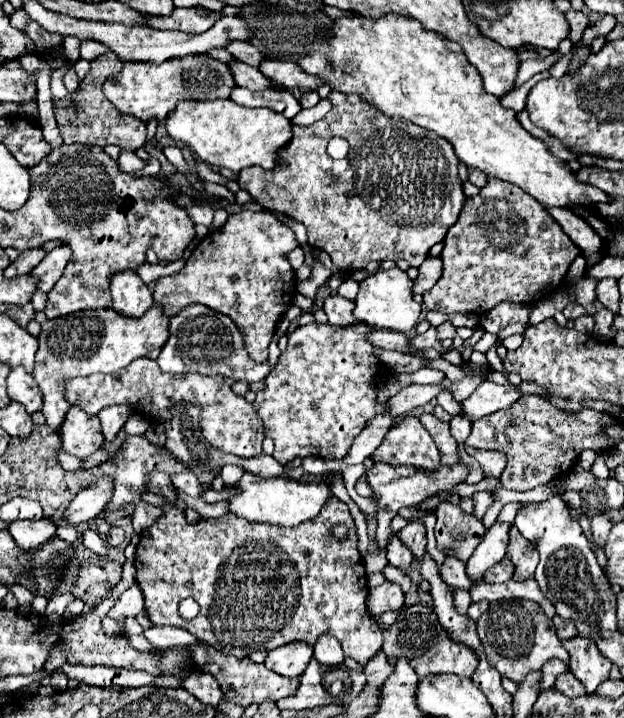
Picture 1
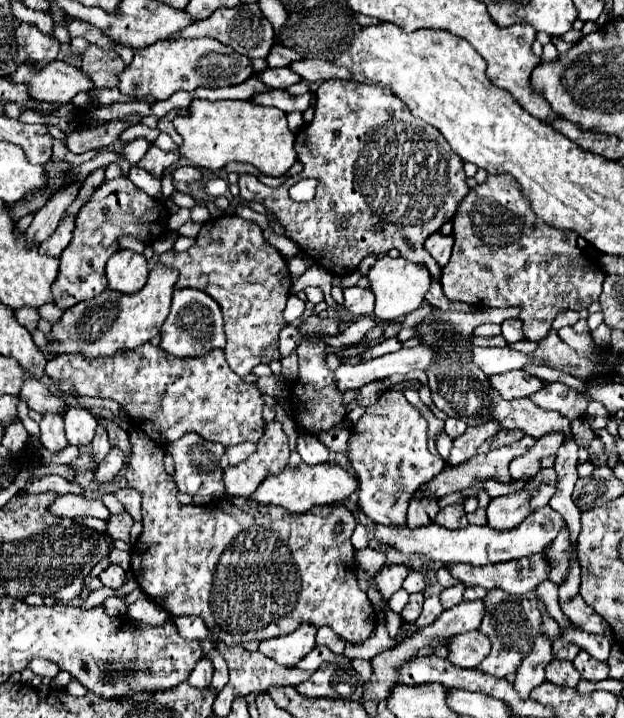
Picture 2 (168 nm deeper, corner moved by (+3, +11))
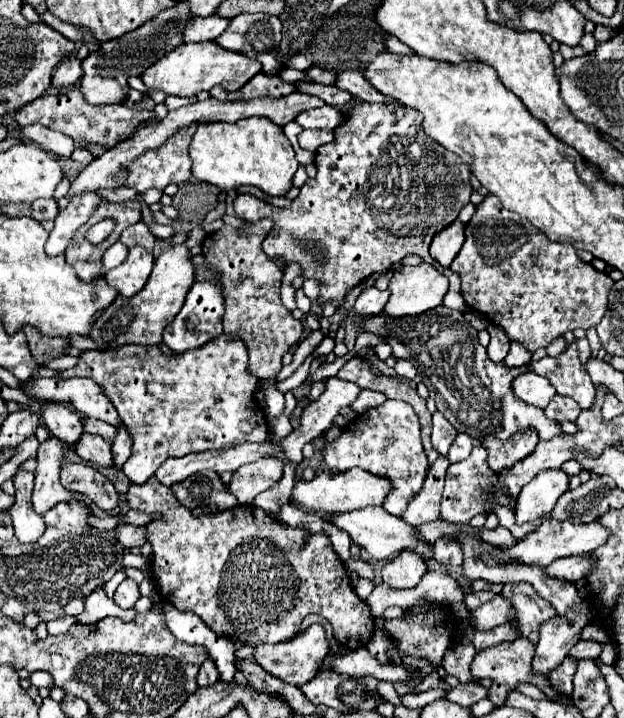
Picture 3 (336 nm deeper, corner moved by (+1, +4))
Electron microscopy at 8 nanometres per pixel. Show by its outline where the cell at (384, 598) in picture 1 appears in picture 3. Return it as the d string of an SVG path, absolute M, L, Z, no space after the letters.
M402 552L382 568L382 580L390 588L414 588L424 574L424 558L414 552Z

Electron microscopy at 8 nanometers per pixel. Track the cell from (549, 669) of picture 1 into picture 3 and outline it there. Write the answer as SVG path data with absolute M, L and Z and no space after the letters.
M588 640L588 642L578 642L578 644L574 644L574 646L570 648L570 654L568 654L568 656L574 658L574 660L582 660L582 658L596 660L598 654L600 654L600 650L602 650L602 644Z

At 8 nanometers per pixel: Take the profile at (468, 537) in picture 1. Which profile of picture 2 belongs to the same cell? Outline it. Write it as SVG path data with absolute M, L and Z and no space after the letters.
M450 505L440 509L440 513L436 515L436 523L446 529L464 529L468 525L468 519L462 505Z

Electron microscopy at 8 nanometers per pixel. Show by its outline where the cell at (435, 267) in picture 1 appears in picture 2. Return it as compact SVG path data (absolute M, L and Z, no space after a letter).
M434 233L426 239L426 251L438 261L440 267L444 267L450 259L452 253L452 245L454 245L454 237L452 235L442 235L442 233Z

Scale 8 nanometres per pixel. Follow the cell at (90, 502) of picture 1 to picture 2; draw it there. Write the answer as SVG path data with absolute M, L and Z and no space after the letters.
M112 447L110 453L106 455L106 459L96 467L96 481L106 483L106 481L114 479L122 467L124 467L124 453L122 453L122 449Z

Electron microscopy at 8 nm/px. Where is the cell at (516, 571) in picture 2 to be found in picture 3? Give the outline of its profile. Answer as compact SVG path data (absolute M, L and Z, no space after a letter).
M582 554L582 556L568 556L568 558L554 560L544 570L548 572L548 576L556 576L556 578L568 580L568 582L578 582L588 576L590 566L592 566L590 556Z

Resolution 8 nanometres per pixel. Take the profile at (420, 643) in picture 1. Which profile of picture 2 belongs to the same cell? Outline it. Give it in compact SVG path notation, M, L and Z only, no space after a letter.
M480 631L456 635L448 645L450 645L448 659L462 669L478 667L480 661L490 653L490 639Z

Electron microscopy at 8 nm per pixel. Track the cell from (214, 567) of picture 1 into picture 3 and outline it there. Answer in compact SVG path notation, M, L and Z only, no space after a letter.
M156 476L146 480L144 484L130 482L126 502L132 510L160 516L146 524L146 532L152 544L152 578L162 600L174 604L182 612L198 614L216 634L248 646L266 642L288 642L300 632L304 616L320 614L332 624L334 638L348 650L362 648L372 638L374 616L368 604L354 592L346 566L332 550L332 542L324 532L312 534L310 530L300 526L292 528L252 504L238 504L230 510L194 516L192 512L182 508L172 488L160 484Z

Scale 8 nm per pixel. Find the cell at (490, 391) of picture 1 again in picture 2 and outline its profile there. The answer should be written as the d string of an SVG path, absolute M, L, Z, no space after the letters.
M508 371L502 375L492 375L490 383L506 399L530 397L532 393L544 387L544 381L532 375L530 371Z

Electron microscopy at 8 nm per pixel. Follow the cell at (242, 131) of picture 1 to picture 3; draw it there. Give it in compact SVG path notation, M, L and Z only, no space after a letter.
M252 116L232 124L198 124L190 142L190 158L192 176L196 180L214 184L220 190L250 184L270 196L284 196L292 188L292 176L298 170L296 152L284 136L282 126L262 116Z

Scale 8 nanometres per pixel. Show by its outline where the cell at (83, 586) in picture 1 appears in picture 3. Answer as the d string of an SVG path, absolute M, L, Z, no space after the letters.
M126 578L114 592L114 602L120 606L120 608L132 608L134 602L140 598L140 592L138 592L138 584L130 578Z

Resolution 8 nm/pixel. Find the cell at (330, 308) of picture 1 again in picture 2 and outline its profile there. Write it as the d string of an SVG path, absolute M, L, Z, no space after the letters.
M350 287L344 291L344 309L354 315L372 315L374 311L374 293L362 287Z

